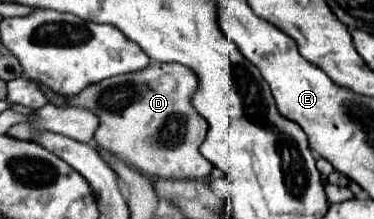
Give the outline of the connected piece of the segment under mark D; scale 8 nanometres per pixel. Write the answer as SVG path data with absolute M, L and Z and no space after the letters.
M152 63L142 71L110 77L106 81L100 81L98 85L88 85L82 93L78 93L76 97L70 97L68 105L92 109L92 113L100 119L100 125L92 137L92 143L116 155L118 159L126 161L142 175L148 175L154 179L204 179L210 175L212 163L206 161L198 151L198 147L202 145L208 133L208 123L192 107L190 99L196 87L198 87L196 73L186 69L184 65Z

